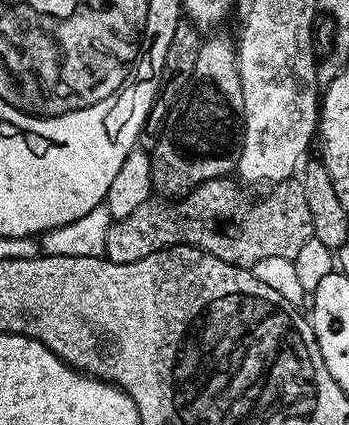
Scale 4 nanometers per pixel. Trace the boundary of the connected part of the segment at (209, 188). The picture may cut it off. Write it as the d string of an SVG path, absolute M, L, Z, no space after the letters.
M220 177L205 181L195 191L174 201L159 201L163 203L156 207L156 200L150 197L129 217L112 222L105 240L106 258L114 263L132 263L149 257L162 247L188 243L213 257L221 257L221 261L229 265L248 269L267 257L294 260L315 233L302 178L292 177L274 184L268 190L271 192L252 207L242 189L234 178Z

